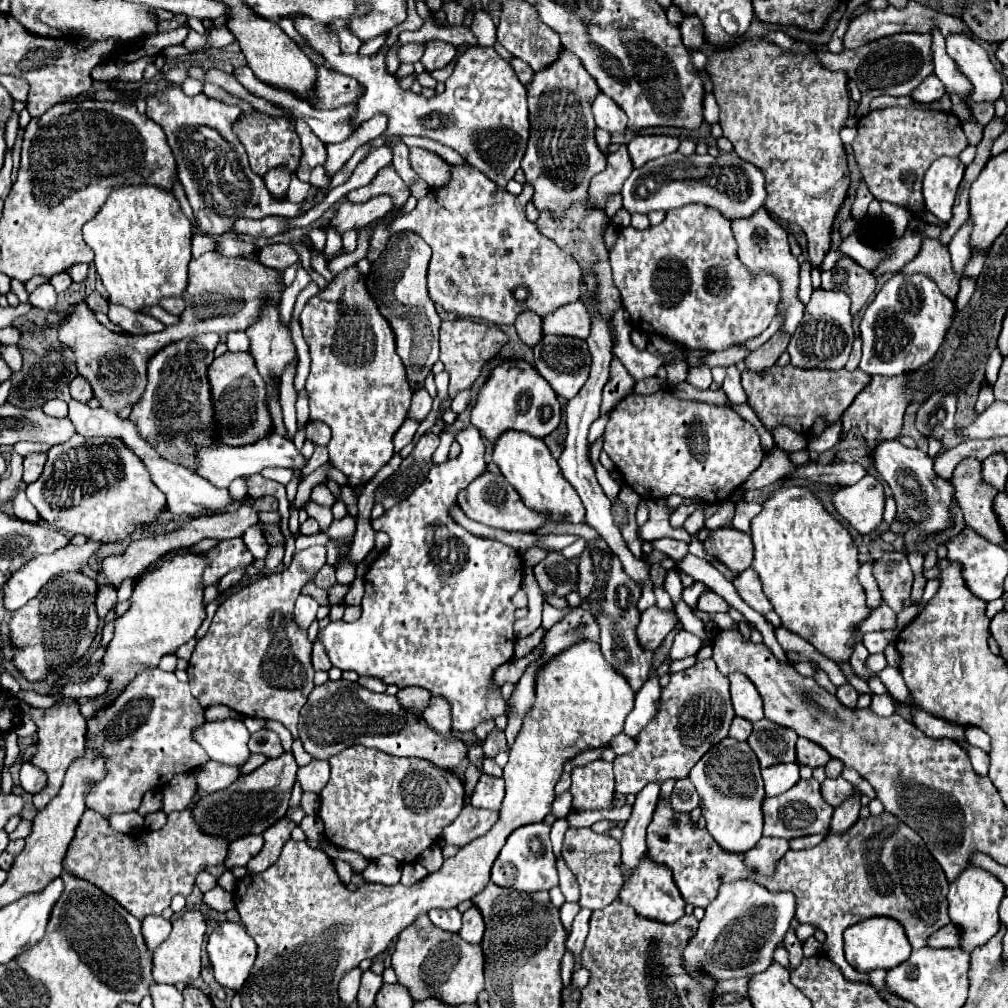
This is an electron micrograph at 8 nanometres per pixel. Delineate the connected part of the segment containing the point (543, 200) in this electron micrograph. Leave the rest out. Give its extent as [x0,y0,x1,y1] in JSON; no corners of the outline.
[521,50,607,218]

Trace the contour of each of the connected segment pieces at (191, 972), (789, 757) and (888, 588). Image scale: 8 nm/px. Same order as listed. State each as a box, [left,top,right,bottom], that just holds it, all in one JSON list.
[[153,910,207,984],[747,718,799,768],[873,552,913,612]]

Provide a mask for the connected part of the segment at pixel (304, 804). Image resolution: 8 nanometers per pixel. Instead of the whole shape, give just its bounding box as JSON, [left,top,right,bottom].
[301,792,319,814]

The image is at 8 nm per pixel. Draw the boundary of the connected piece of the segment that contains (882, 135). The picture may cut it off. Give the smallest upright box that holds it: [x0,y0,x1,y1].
[851,108,969,210]

